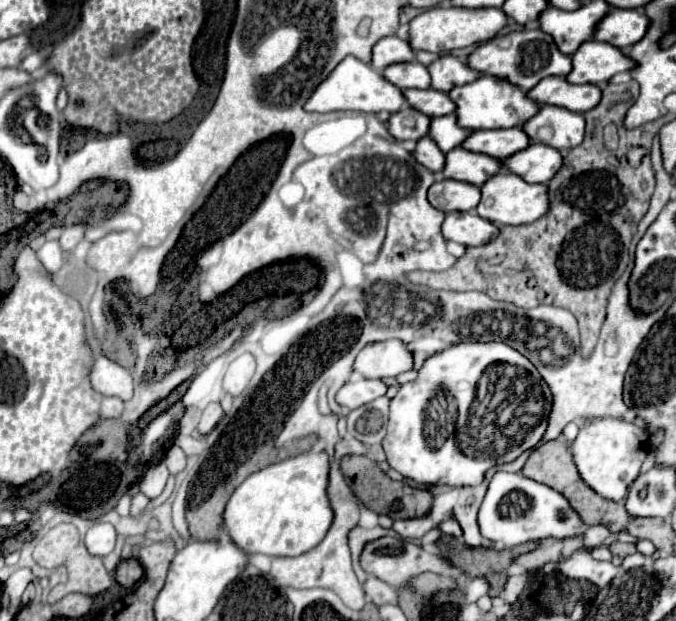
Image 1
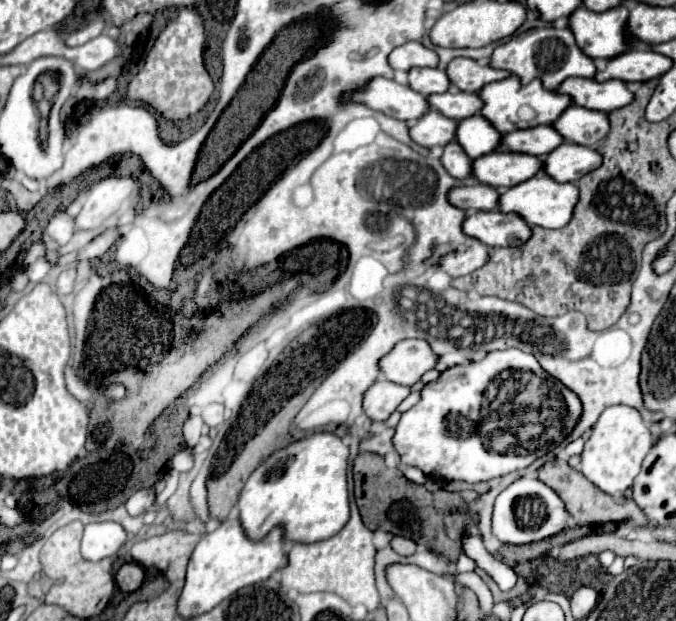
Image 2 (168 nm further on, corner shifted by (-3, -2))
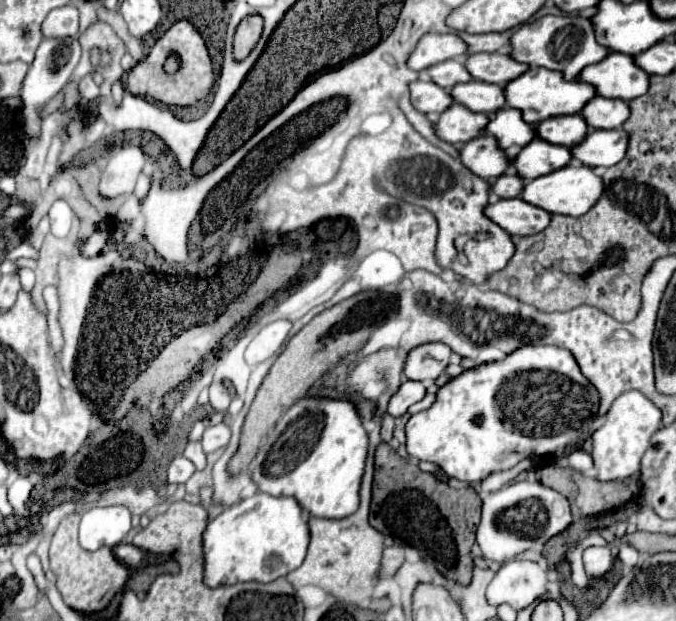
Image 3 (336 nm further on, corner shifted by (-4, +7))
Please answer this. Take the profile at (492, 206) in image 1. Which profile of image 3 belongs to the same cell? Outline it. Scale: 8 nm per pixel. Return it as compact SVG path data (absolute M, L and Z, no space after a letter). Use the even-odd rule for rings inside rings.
M569 163L553 173L547 173L547 175L541 175L541 177L529 181L523 187L521 199L535 207L547 209L547 213L553 213L553 215L559 213L559 215L569 215L569 217L581 217L595 205L595 201L601 197L601 193L603 193L601 177L595 175L595 171L591 167L579 165L579 163Z

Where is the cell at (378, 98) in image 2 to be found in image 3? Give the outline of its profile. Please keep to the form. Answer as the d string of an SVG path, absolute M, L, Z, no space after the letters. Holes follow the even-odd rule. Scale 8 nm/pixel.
M413 81L409 83L411 105L421 113L443 113L451 103L451 95L447 89L431 83L431 81Z

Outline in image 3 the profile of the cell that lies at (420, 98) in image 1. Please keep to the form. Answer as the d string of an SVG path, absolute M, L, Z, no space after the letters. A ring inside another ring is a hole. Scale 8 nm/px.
M467 81L463 85L455 85L451 89L451 97L475 113L491 115L497 109L505 107L503 87L483 81Z

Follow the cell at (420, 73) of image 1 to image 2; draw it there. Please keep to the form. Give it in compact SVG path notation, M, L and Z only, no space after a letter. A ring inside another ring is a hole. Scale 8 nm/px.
M438 68L410 70L408 82L410 82L412 90L416 90L424 96L430 96L430 94L436 94L436 92L446 92L452 86L448 74L444 70L438 70Z

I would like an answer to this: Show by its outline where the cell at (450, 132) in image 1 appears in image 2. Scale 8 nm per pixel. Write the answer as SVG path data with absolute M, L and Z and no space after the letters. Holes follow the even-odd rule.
M476 114L474 118L466 118L458 124L456 140L466 150L466 154L476 160L480 156L496 152L502 144L502 136L504 134L498 132L490 120Z

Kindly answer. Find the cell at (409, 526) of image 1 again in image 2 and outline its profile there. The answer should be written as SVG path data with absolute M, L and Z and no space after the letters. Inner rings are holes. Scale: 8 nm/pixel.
M400 536L392 538L390 548L392 548L394 552L398 552L400 556L410 556L410 554L416 552L416 544L414 544L412 540L408 540L408 538L400 538Z

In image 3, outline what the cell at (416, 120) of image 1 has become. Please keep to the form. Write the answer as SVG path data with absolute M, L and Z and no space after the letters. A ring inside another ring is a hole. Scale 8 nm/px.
M451 103L447 111L439 115L439 121L433 125L435 135L447 143L467 143L485 129L489 117L483 113L473 113L461 103Z

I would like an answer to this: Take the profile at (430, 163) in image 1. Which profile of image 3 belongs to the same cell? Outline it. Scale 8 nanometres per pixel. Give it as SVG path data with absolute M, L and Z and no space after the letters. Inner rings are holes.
M479 135L459 149L459 159L475 175L493 181L509 169L509 157L495 143L493 135Z

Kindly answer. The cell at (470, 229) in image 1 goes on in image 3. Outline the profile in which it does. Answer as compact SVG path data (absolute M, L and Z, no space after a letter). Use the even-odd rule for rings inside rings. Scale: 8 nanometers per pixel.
M499 199L497 203L487 205L483 211L487 219L507 231L511 237L525 237L541 233L547 225L551 215L535 205L525 203L523 199Z

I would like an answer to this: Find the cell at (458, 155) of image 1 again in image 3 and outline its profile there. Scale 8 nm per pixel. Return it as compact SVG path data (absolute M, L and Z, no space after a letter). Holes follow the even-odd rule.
M535 137L511 159L511 165L515 167L517 175L523 181L533 181L535 177L541 177L555 169L565 167L569 161L571 161L571 151L567 147L551 145Z

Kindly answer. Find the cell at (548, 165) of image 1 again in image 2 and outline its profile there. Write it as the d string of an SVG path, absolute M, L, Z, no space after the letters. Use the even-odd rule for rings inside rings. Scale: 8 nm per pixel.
M564 142L544 160L544 172L558 182L578 182L582 176L602 166L602 154L594 148Z

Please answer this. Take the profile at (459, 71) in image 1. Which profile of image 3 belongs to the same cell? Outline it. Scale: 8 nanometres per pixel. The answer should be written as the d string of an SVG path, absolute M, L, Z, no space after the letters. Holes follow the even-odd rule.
M473 53L465 61L465 69L471 73L473 79L495 83L495 85L507 85L511 79L525 73L529 67L523 63L513 61L505 53Z

